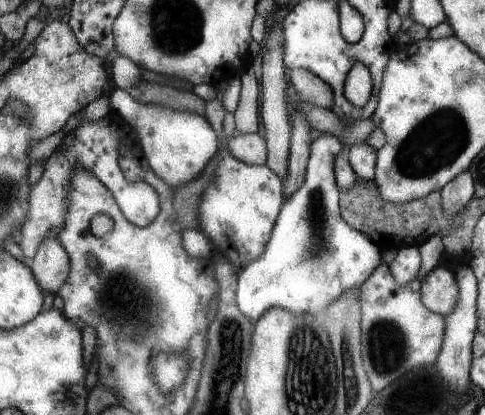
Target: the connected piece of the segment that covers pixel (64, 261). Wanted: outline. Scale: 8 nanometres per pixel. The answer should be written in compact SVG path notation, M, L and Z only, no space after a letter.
M47 235L41 241L36 255L29 260L29 265L39 284L54 296L66 281L71 268L69 255L56 235Z

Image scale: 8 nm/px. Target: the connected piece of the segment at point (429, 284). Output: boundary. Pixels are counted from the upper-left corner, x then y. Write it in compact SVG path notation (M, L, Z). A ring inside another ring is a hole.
M438 265L421 281L421 302L431 312L445 317L457 304L459 291L452 270Z

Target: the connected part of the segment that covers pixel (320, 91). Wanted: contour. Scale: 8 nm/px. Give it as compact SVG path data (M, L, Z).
M296 68L292 71L292 83L302 100L322 109L332 110L334 94L332 88L312 72Z

